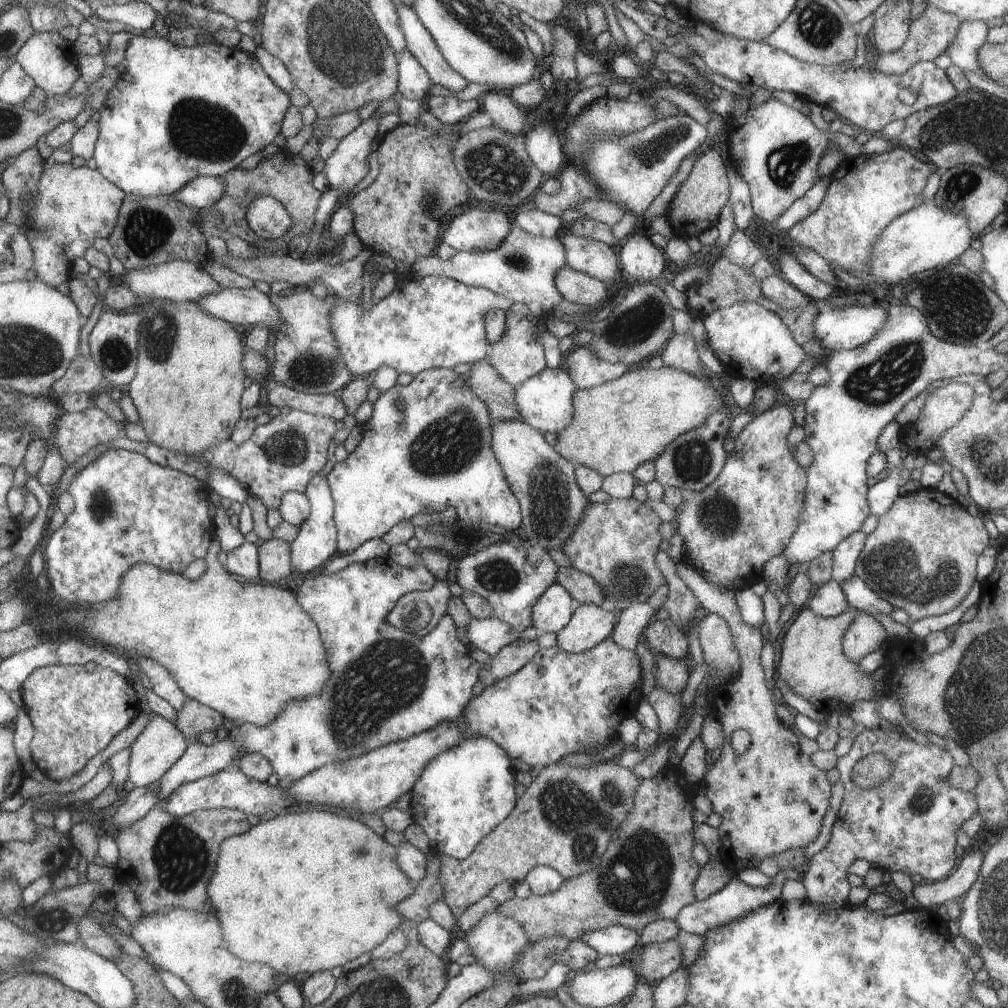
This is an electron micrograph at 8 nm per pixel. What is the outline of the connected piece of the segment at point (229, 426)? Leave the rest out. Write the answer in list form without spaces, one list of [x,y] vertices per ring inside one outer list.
[[[148,299],[147,301],[141,301],[140,312],[144,313],[144,320],[139,328],[137,371],[134,378],[127,384],[124,390],[129,392],[129,396],[138,410],[139,424],[144,428],[144,432],[147,434],[146,438],[160,448],[191,457],[201,455],[204,451],[208,451],[210,447],[230,440],[230,434],[232,434],[236,422],[240,420],[240,412],[242,412],[242,408],[240,408],[240,396],[242,396],[242,392],[246,388],[244,386],[246,372],[242,364],[245,348],[242,346],[242,340],[240,340],[238,332],[225,320],[210,316],[196,301],[184,302]]]

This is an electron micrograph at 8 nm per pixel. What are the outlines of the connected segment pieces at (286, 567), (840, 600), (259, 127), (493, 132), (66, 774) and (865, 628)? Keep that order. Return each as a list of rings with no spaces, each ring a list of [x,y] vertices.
[[[270,538],[258,543],[262,582],[276,584],[278,578],[292,572],[292,544],[285,540]]]
[[[836,579],[820,585],[805,605],[819,617],[835,617],[850,609],[841,584]]]
[[[132,35],[125,53],[125,73],[123,78],[118,80],[110,89],[105,106],[99,110],[100,119],[97,122],[99,133],[91,164],[106,177],[106,180],[118,185],[118,188],[121,188],[126,196],[128,194],[143,197],[172,196],[175,192],[180,191],[182,187],[185,187],[192,179],[196,179],[197,176],[222,177],[228,171],[238,168],[240,162],[248,158],[248,156],[264,150],[280,134],[280,124],[282,124],[284,115],[292,104],[292,100],[288,100],[288,93],[282,90],[272,79],[253,54],[242,52],[237,47],[230,48],[218,44],[216,41],[193,47],[182,47],[174,44],[173,41],[166,37],[156,36],[148,38],[143,35]]]
[[[494,124],[460,136],[454,147],[454,156],[458,156],[458,168],[462,168],[470,192],[474,192],[475,200],[482,200],[482,204],[492,202],[508,208],[520,206],[542,184],[542,171],[530,160],[525,136],[498,129]]]
[[[55,664],[40,667],[24,680],[20,692],[23,707],[32,721],[32,739],[27,756],[46,778],[58,782],[68,780],[76,772],[80,772],[92,756],[104,750],[112,742],[112,738],[140,714],[140,704],[134,688],[126,678],[109,668],[97,666],[93,672],[88,672],[84,665]]]
[[[857,611],[856,614],[852,626],[844,636],[846,656],[855,663],[882,648],[888,638],[884,626],[872,615],[862,611]]]

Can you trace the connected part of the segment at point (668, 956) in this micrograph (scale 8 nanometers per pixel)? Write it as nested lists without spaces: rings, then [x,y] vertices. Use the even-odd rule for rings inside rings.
[[[675,939],[649,945],[640,944],[627,958],[640,978],[649,984],[664,980],[683,966],[681,946]]]

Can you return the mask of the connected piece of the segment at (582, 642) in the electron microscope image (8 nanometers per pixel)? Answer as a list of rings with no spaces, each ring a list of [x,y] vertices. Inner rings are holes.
[[[594,603],[580,604],[569,623],[556,633],[558,648],[567,653],[589,651],[613,634],[614,615]]]

